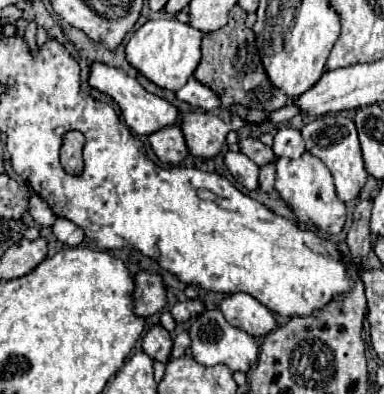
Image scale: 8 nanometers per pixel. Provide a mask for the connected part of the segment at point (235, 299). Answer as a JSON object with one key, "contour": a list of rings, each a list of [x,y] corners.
{"contour":[[[243,292],[225,296],[219,304],[219,310],[225,314],[225,318],[233,326],[243,328],[245,332],[249,332],[255,338],[267,336],[271,330],[277,328],[273,314],[261,302],[257,302],[255,298],[251,298],[249,294],[243,294]]]}

